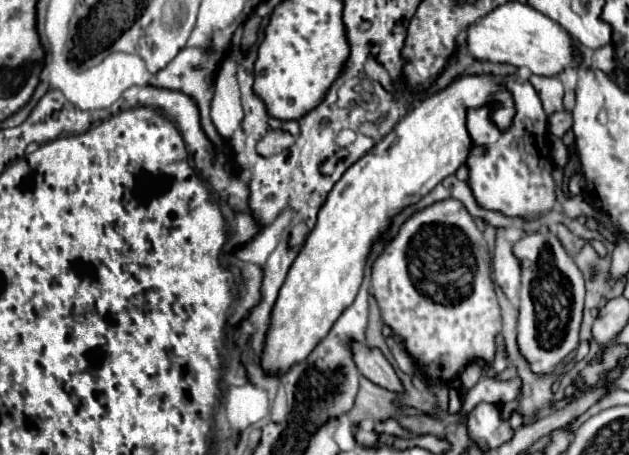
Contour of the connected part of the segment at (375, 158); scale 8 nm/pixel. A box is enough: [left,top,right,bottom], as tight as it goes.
[261,73,515,377]

